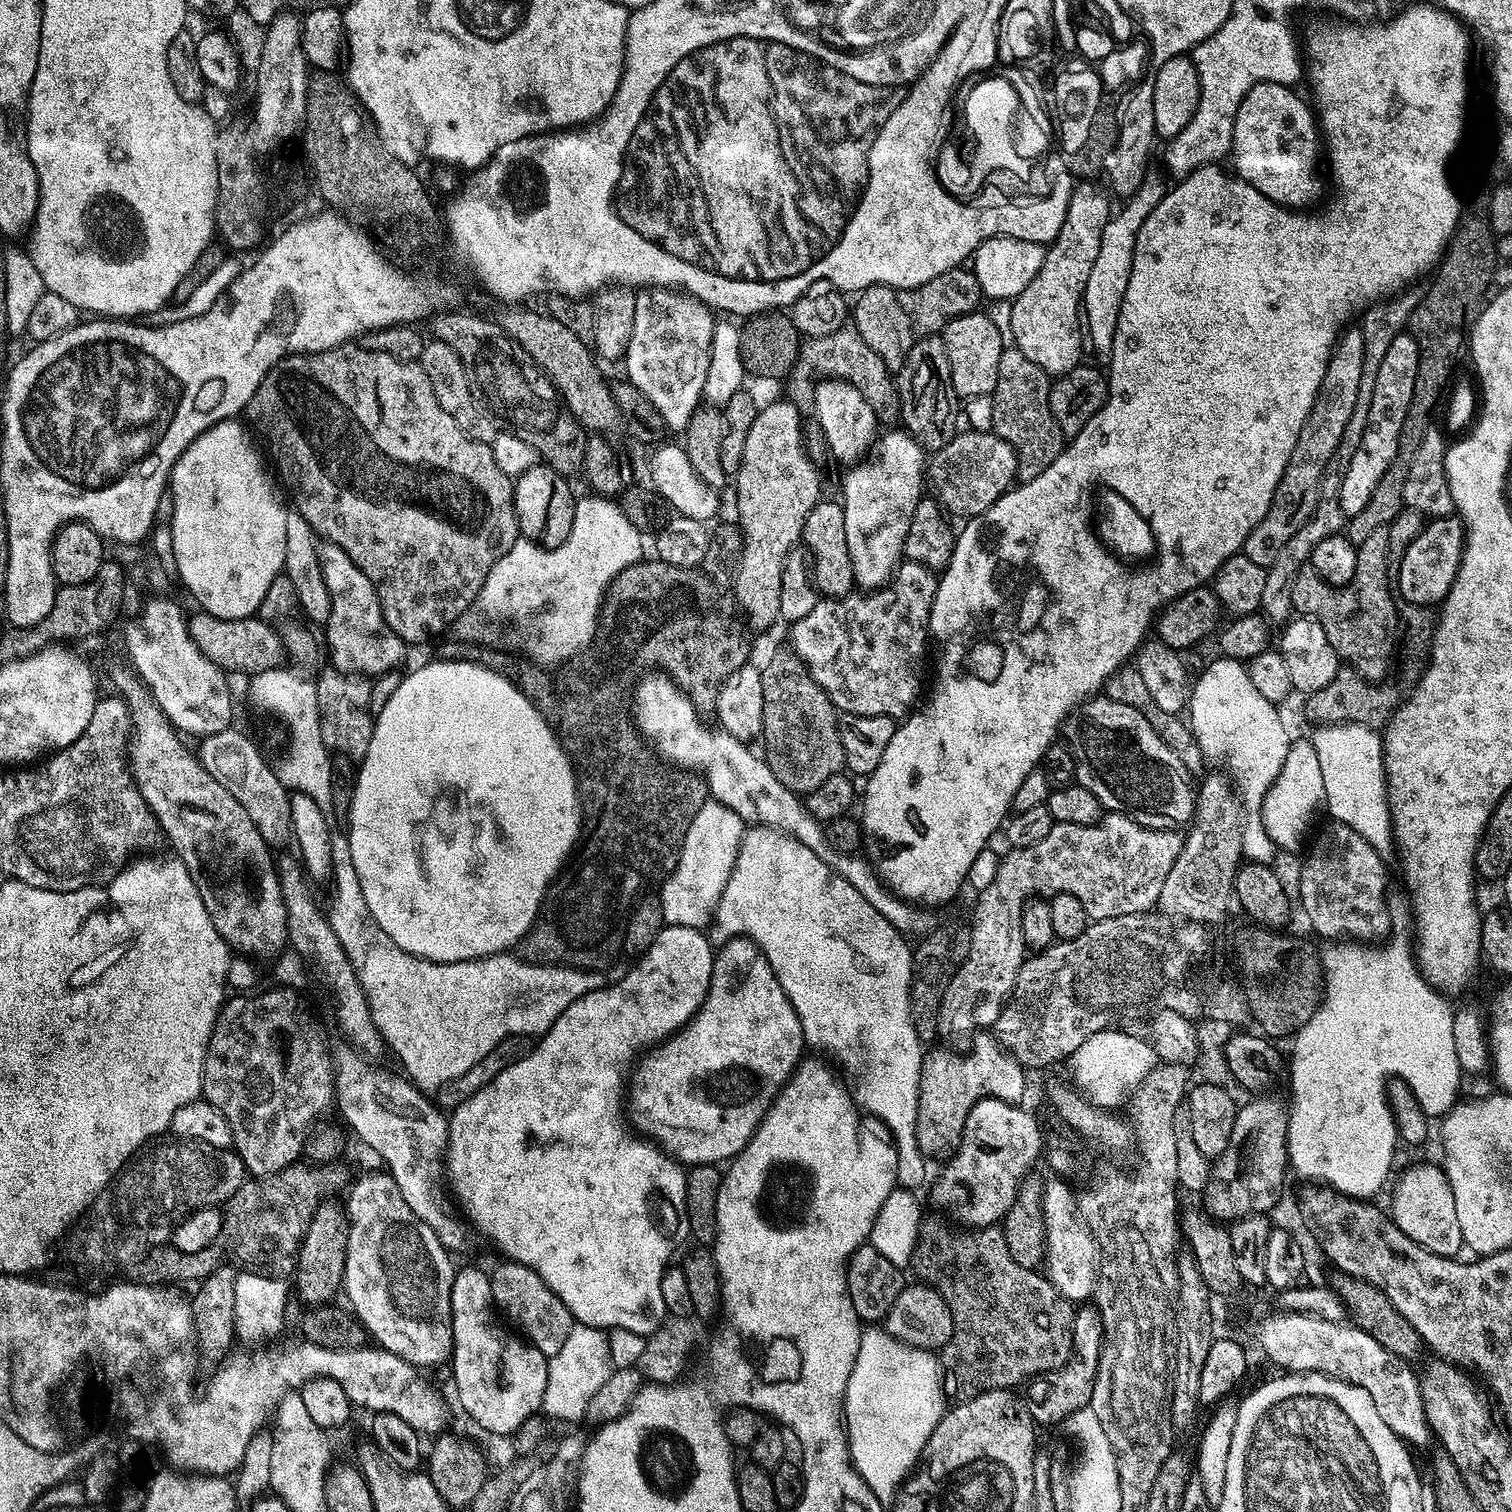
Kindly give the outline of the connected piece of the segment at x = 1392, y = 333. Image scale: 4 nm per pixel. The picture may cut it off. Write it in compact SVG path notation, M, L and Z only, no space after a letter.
M1392 298L1387 302L1371 305L1363 313L1364 357L1362 358L1362 382L1358 382L1358 402L1354 402L1354 412L1350 414L1350 422L1346 422L1346 430L1342 430L1342 440L1338 442L1338 450L1334 450L1324 471L1324 477L1320 483L1320 500L1316 503L1314 514L1310 514L1310 518L1304 523L1302 530L1298 530L1298 534L1294 534L1294 538L1290 538L1290 542L1286 542L1286 550L1282 550L1278 562L1274 562L1268 568L1268 581L1266 590L1262 590L1260 608L1269 621L1284 622L1293 615L1292 580L1296 576L1296 571L1309 563L1314 546L1318 546L1318 542L1322 542L1322 538L1330 538L1345 531L1346 517L1340 505L1342 478L1346 474L1348 459L1354 454L1354 450L1358 450L1358 446L1362 442L1362 434L1368 425L1370 402L1374 394L1374 378L1378 378L1378 366L1382 366L1382 358L1386 354L1386 350L1394 343L1394 338L1401 336L1407 329L1408 319L1412 317L1413 301L1400 299L1404 298Z

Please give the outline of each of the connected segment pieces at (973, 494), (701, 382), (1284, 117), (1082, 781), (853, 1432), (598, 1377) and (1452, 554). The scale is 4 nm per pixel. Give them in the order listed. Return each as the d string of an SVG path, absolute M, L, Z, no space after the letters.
M971 430L957 431L956 437L953 438L946 446L942 446L942 450L938 450L931 457L930 463L926 468L926 476L936 487L934 493L935 499L953 517L964 516L963 518L971 518L980 516L990 506L994 506L994 502L998 502L998 498L1003 496L1009 488L1013 487L1016 475L1016 452L1009 446L1007 442L996 435L995 432L974 432Z
M649 287L636 292L634 306L634 334L630 334L630 346L624 354L623 367L628 367L626 378L654 406L654 410L664 419L665 429L683 430L690 422L694 410L700 407L705 395L707 372L710 370L712 334L714 329L713 309L703 304L694 296L689 296L680 290Z
M1256 84L1242 98L1238 114L1234 118L1232 151L1230 160L1236 163L1235 175L1254 186L1266 198L1286 208L1300 210L1320 192L1320 180L1316 177L1316 140L1318 144L1318 120L1313 109L1286 84Z
M1103 694L1093 695L1069 712L1062 725L1062 740L1072 752L1076 763L1075 783L1090 790L1090 794L1098 798L1101 809L1131 816L1139 824L1154 829L1176 830L1193 819L1197 793L1192 792L1191 786L1188 785L1190 773L1184 769L1178 754L1174 754L1174 750L1170 750L1170 746L1162 742L1154 726L1150 726L1150 722L1138 708L1114 702Z
M880 1326L861 1331L858 1358L850 1374L850 1382L844 1391L844 1422L848 1433L848 1449L856 1473L868 1483L870 1490L882 1502L888 1502L901 1491L910 1473L924 1455L934 1426L944 1417L946 1397L942 1383L942 1369L937 1357L927 1348L915 1348L903 1344L895 1336L889 1336Z
M573 1323L570 1335L566 1337L566 1343L562 1345L562 1350L558 1350L558 1354L548 1357L548 1381L542 1405L543 1415L553 1421L556 1419L565 1420L568 1424L581 1423L586 1414L586 1406L590 1406L590 1398L594 1398L594 1394L598 1394L598 1389L606 1383L606 1378L610 1378L612 1371L614 1371L614 1365L609 1333L602 1328L591 1328L588 1324Z
M1456 514L1438 516L1423 525L1417 537L1410 542L1399 565L1398 596L1403 603L1405 600L1413 606L1433 606L1448 597L1450 586L1456 581L1460 569L1465 535L1463 523Z

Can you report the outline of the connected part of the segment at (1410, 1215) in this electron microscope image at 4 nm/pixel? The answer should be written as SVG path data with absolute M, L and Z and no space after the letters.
M1439 1163L1412 1164L1401 1174L1400 1181L1397 1182L1396 1189L1392 1192L1390 1215L1410 1239L1418 1242L1426 1250L1430 1250L1434 1254L1456 1258L1461 1255L1460 1248L1465 1247L1462 1230L1458 1227L1458 1210L1454 1210L1454 1190L1450 1190L1448 1176Z

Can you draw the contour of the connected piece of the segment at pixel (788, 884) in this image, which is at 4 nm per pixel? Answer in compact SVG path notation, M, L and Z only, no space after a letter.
M752 826L745 831L742 838L738 856L734 862L734 868L726 882L726 890L722 890L722 898L716 907L714 926L707 929L706 935L708 943L713 946L723 946L728 941L736 939L737 936L747 936L748 939L755 941L758 947L764 951L764 956L770 962L770 966L774 970L782 990L790 998L790 1002L798 1014L798 1022L802 1026L805 1045L812 1047L813 1044L816 1048L825 1048L826 1051L833 1052L860 1079L860 1086L854 1092L855 1099L866 1112L868 1110L870 1115L877 1116L885 1124L883 1127L887 1129L894 1139L896 1153L898 1154L896 1179L899 1187L909 1190L915 1189L917 1187L915 1185L916 1172L922 1171L924 1164L926 1165L926 1157L920 1151L916 1141L920 1071L924 1065L926 1052L925 1049L920 1049L923 1048L922 1041L918 1038L910 1018L910 1006L912 1005L912 957L914 952L910 944L908 948L907 942L900 937L903 936L901 929L894 927L882 914L878 914L878 910L874 910L874 906L870 906L870 902L866 902L866 898L862 898L862 894L858 894L858 890L854 890L854 886L850 886L850 882L846 882L846 878L842 878L829 864L822 862L822 858L818 858L818 854L814 854L814 850L802 846L802 842L798 842L795 838L788 835L787 832L781 832L779 828Z

